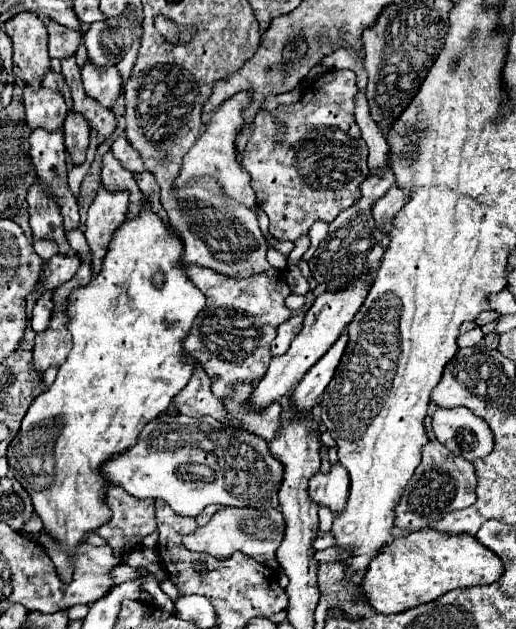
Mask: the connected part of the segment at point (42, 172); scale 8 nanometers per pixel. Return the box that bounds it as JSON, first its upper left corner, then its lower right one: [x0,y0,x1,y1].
[29,130,79,230]

